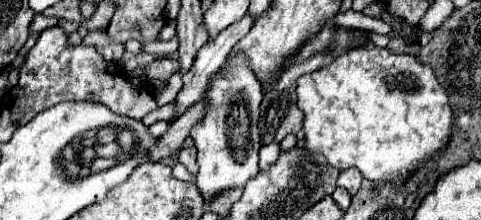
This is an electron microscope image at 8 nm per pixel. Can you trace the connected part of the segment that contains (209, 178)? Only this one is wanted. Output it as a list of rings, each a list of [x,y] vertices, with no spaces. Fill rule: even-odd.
[[[237,54],[227,70],[215,76],[205,92],[205,114],[191,128],[191,138],[197,148],[197,188],[205,202],[209,202],[215,194],[239,188],[247,184],[259,172],[259,104],[263,98],[261,84],[257,82],[245,54]]]

